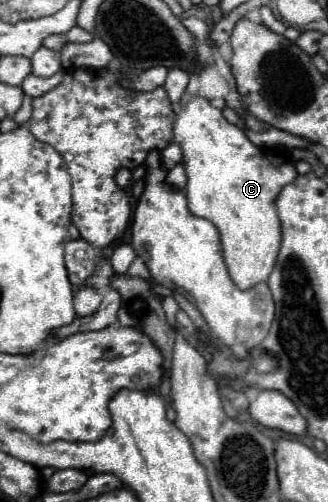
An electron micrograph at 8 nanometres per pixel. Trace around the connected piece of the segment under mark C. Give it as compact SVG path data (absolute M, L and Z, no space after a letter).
M201 96L193 98L175 118L173 140L183 150L189 210L217 226L231 280L239 290L267 282L281 244L275 196L285 184L297 178L291 158L277 150L263 150L251 144L241 128L229 124L221 116L221 110L213 108Z

